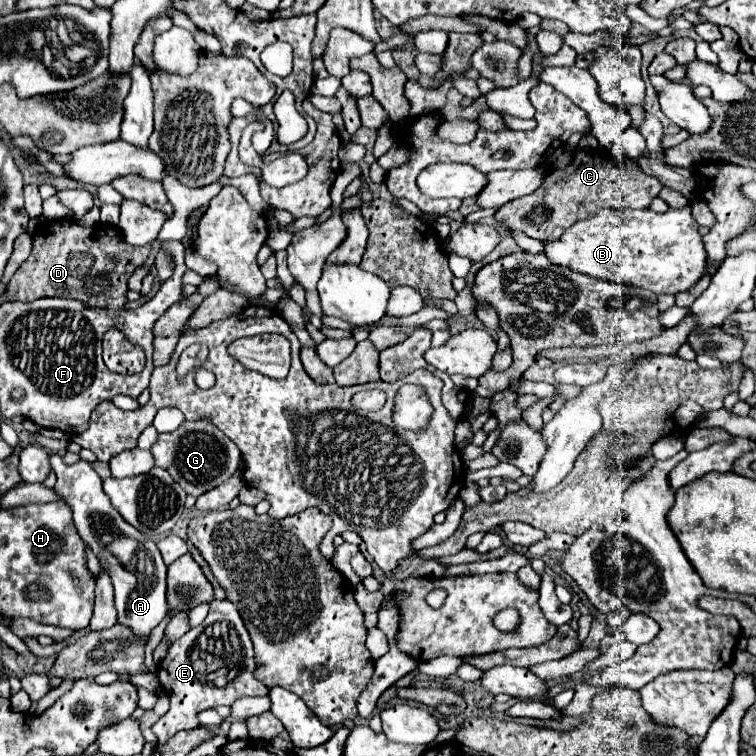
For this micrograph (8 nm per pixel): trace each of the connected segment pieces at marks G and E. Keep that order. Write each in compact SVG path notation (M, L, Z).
M209 418L197 422L183 422L175 432L159 434L159 440L151 446L155 466L167 470L173 480L191 496L201 496L207 490L223 484L239 470L241 452L233 440L229 440Z
M227 600L211 602L205 622L175 640L167 656L157 664L159 684L171 700L169 712L151 726L157 736L157 744L165 744L175 736L175 732L189 730L197 722L195 714L201 710L215 708L219 704L231 706L243 696L267 696L269 688L261 684L253 672L253 644L237 608Z

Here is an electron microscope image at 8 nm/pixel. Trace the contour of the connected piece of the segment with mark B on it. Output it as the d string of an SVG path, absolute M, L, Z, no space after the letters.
M691 206L683 210L667 210L665 214L657 214L649 208L645 210L603 208L601 212L573 224L569 232L561 234L561 238L547 240L543 254L549 258L551 264L559 264L563 268L571 268L573 272L581 272L599 280L639 286L655 294L677 294L689 290L705 274L707 256L697 226L699 224L691 216Z

